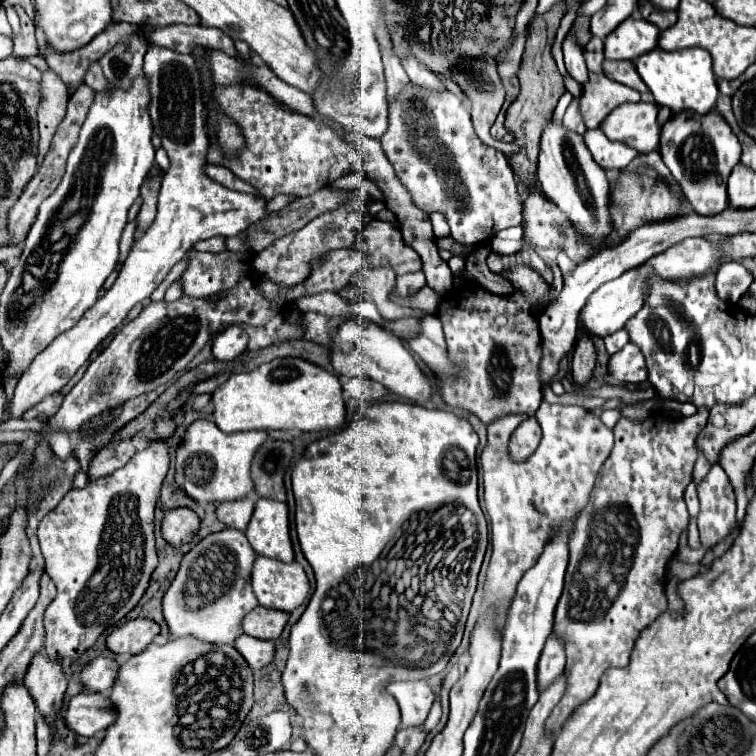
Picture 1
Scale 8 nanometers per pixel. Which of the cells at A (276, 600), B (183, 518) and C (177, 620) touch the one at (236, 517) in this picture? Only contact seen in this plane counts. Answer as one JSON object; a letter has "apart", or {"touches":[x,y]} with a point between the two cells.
{"A":"apart","B":"apart","C":{"touches":[235,529]}}

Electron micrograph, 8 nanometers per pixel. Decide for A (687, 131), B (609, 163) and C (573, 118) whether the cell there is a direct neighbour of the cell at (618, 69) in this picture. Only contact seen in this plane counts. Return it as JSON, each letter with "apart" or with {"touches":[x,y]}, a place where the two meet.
{"A":"apart","B":"apart","C":"apart"}

